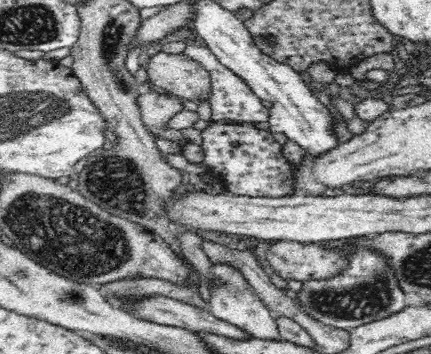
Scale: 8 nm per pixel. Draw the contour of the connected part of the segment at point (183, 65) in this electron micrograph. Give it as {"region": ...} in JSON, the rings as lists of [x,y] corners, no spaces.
{"region":[[[157,53],[150,56],[146,71],[157,88],[163,88],[173,96],[196,104],[209,100],[212,88],[209,71],[187,56]]]}

